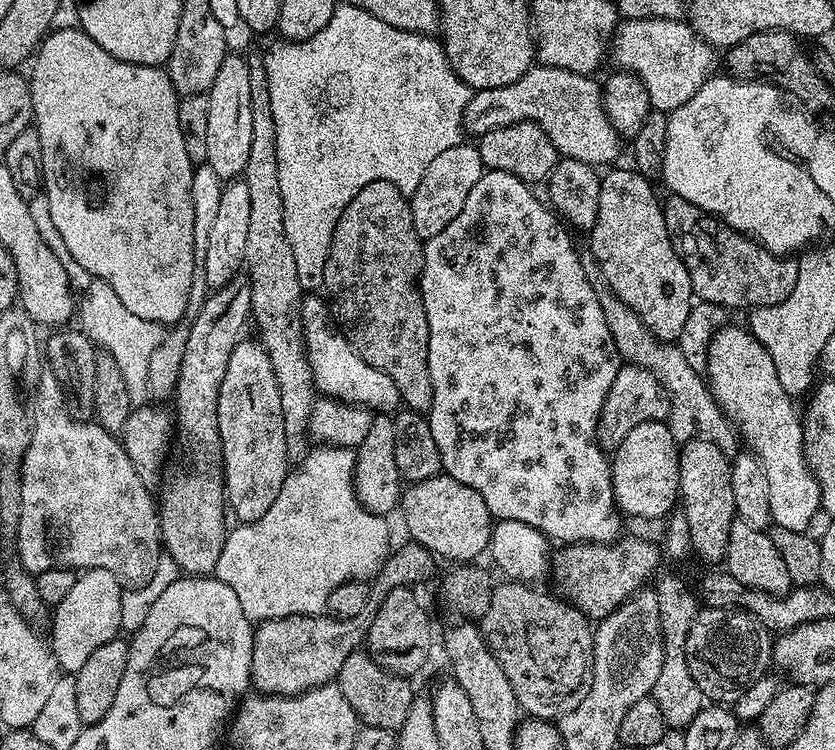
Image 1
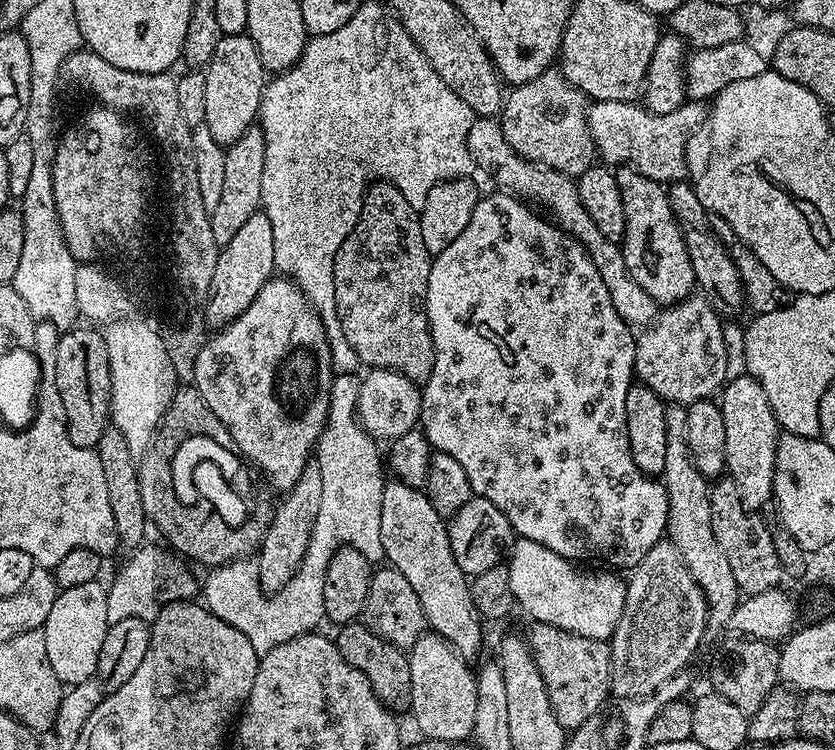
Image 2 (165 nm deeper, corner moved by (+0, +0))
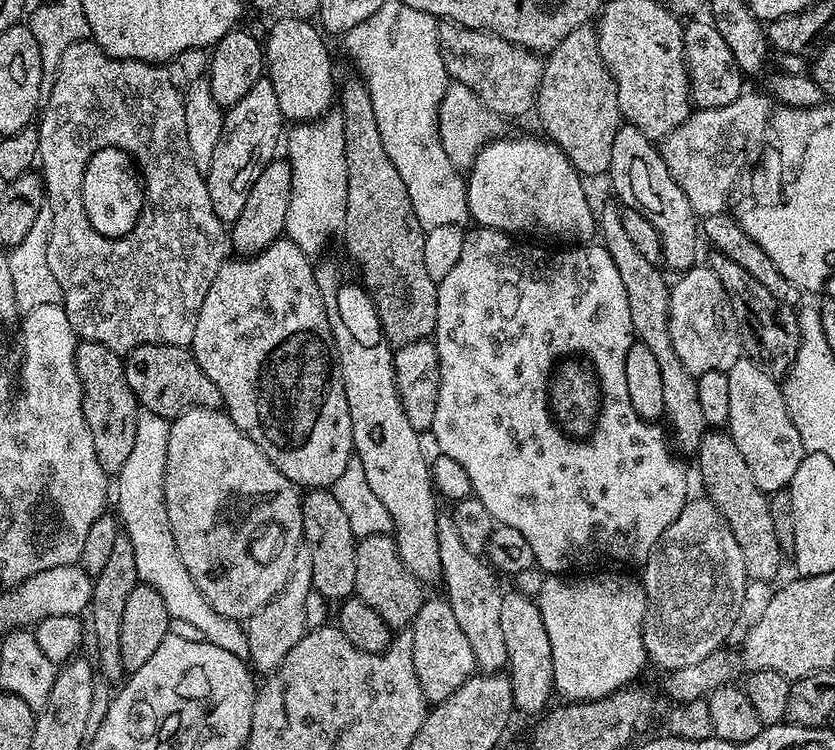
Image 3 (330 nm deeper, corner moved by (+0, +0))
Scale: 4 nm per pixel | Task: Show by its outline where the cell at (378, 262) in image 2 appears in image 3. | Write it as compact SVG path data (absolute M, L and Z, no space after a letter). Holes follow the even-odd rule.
M353 78L338 88L338 112L344 117L344 153L346 154L346 214L342 237L350 255L360 267L359 279L362 281L368 296L374 302L384 337L393 346L413 344L427 340L436 331L438 318L438 298L436 297L437 281L426 274L424 256L425 229L410 206L410 194L406 194L406 182L394 170L386 146L382 146L382 134L378 134L378 118L374 114L374 102L370 102L370 90L363 80Z

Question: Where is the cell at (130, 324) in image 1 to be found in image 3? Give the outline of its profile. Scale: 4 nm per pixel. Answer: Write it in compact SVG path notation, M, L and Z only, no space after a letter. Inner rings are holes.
M137 411L136 425L134 426L134 447L120 472L114 476L114 509L118 517L119 527L123 535L128 537L131 549L134 550L134 566L138 566L138 581L142 584L149 584L154 590L158 590L162 602L166 602L166 610L173 621L185 624L199 639L219 646L234 658L242 658L250 661L250 642L244 633L245 625L239 620L226 618L226 614L218 614L210 602L198 590L194 578L190 578L190 570L182 566L182 558L178 554L178 546L174 542L174 534L170 530L170 518L166 514L164 505L164 471L166 470L166 449L170 442L170 420L169 417L159 416L153 412Z

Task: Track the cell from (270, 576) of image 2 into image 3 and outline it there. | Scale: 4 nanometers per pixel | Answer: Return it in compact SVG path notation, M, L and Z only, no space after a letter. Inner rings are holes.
M306 547L296 551L290 574L282 586L282 590L262 610L258 610L246 621L244 633L250 642L250 664L257 673L270 674L298 646L308 628L306 622L306 598L313 592L312 567L310 566L310 550Z

